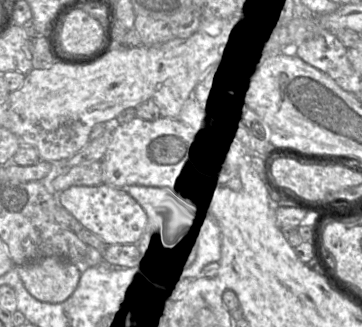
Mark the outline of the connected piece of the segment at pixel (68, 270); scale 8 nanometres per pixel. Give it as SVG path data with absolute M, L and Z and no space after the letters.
M45 257L17 266L26 290L35 299L46 303L67 300L77 288L82 269L58 257Z

